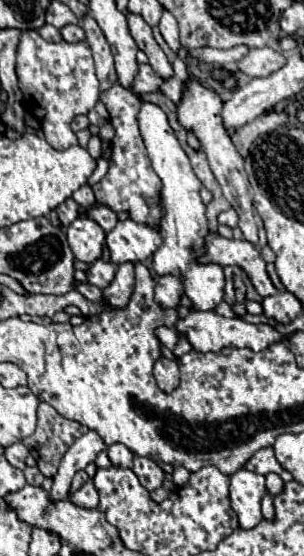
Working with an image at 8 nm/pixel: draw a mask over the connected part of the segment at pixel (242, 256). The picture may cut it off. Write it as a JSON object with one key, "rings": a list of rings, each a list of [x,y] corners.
{"rings":[[[208,232],[204,240],[204,248],[206,248],[206,254],[198,258],[200,264],[218,264],[222,268],[224,266],[242,268],[248,274],[254,290],[262,298],[274,296],[278,292],[266,274],[266,262],[262,260],[258,248],[252,242],[234,240],[234,238],[228,240],[216,232]]]}

